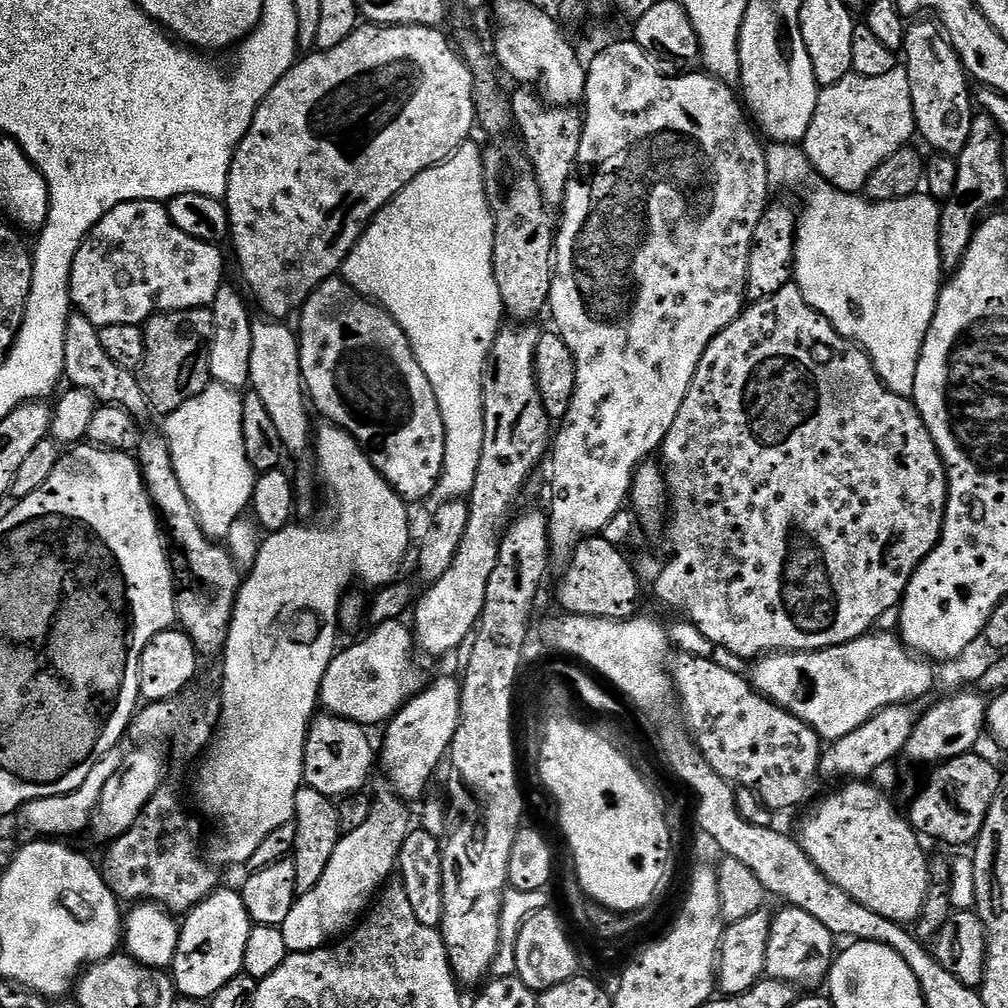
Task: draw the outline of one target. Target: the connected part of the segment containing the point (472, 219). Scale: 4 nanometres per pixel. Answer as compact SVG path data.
M469 142L463 144L463 146L452 155L451 160L445 160L444 163L437 165L437 173L442 173L442 180L428 180L432 178L421 178L416 181L414 188L418 190L419 196L424 200L424 206L420 204L412 204L410 206L398 206L399 204L391 204L385 207L379 214L374 217L368 228L361 234L360 240L350 250L350 254L344 259L344 266L342 269L342 279L346 281L356 292L359 292L361 296L366 300L371 300L372 303L380 305L385 308L390 314L390 318L394 318L394 322L398 322L398 326L402 326L402 330L406 334L406 338L410 342L410 346L414 350L414 358L418 358L418 366L422 366L422 370L426 370L426 378L430 378L430 386L434 386L434 394L438 398L438 406L440 407L440 413L442 414L442 422L444 423L444 429L446 430L446 454L444 455L444 465L442 466L442 474L438 478L438 486L435 491L432 492L430 497L431 503L436 503L436 506L447 506L453 502L463 501L472 495L472 487L474 486L474 478L478 478L478 462L482 458L482 442L484 441L484 372L489 366L488 355L492 352L492 347L496 341L496 334L502 327L502 321L505 319L506 313L504 310L504 303L502 298L498 294L498 282L494 282L494 266L492 265L492 259L494 258L494 218L492 217L492 211L488 205L488 199L486 198L486 186L484 185L484 154L481 145L476 145L475 142Z

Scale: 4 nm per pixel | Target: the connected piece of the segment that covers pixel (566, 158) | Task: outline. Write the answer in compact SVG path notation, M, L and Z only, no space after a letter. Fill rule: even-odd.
M520 86L515 90L517 92L510 96L514 128L520 131L522 147L534 166L534 178L538 182L538 190L542 190L542 200L548 208L563 209L566 186L576 173L578 146L584 129L583 115L572 106L557 108L545 103L539 91L531 87Z

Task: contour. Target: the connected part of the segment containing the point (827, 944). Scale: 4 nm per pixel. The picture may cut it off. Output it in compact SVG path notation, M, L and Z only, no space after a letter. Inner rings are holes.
M791 906L781 907L781 912L775 913L770 930L770 942L766 946L765 973L773 980L781 980L804 990L816 990L825 983L832 970L834 937L818 918L810 918L806 910L798 910Z

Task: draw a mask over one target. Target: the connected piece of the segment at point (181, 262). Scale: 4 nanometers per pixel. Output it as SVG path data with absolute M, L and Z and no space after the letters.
M131 200L119 204L99 220L81 242L78 254L74 254L74 266L70 270L72 307L79 315L90 318L99 329L119 324L143 325L157 312L208 308L225 283L224 256L220 251L217 245L182 234L159 200Z

